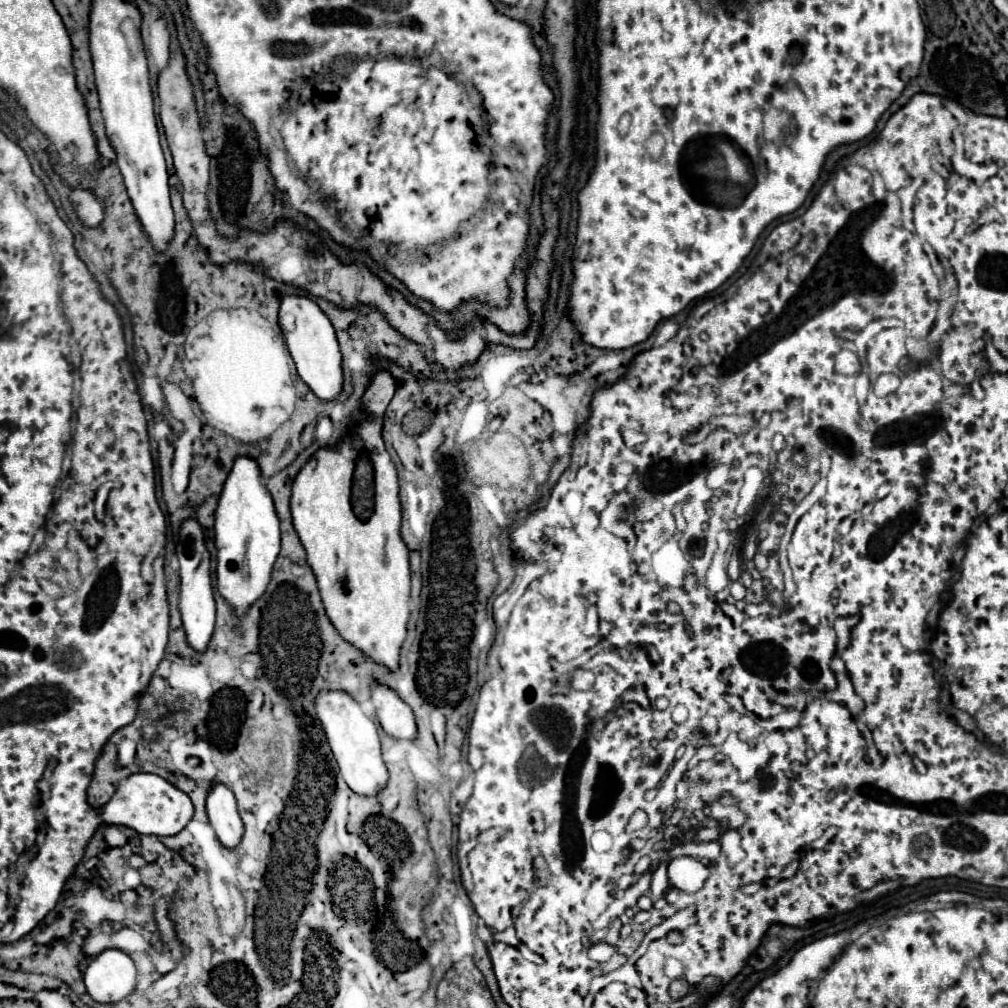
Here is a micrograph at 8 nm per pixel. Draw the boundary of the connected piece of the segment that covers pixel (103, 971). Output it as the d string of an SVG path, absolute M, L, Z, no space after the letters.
M120 949L102 951L86 969L86 989L98 1003L120 1001L120 989L126 981L134 981L136 967Z

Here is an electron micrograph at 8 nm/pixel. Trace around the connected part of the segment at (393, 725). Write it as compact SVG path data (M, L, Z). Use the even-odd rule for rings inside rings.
M376 683L372 687L372 701L376 707L378 721L390 737L398 737L398 739L406 739L406 741L416 739L414 713L392 689Z

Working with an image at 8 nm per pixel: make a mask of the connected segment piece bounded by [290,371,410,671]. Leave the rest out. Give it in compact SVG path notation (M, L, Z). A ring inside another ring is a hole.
M380 371L372 377L366 393L364 393L364 409L366 413L370 415L364 423L360 423L355 427L360 429L354 429L354 435L364 443L364 445L352 445L350 435L341 439L335 447L326 449L318 449L312 459L302 467L302 471L298 473L298 477L294 479L294 485L292 485L292 501L290 501L290 509L292 509L292 521L294 521L294 531L298 533L300 537L300 543L306 551L306 563L310 565L316 581L318 581L318 589L320 589L320 597L322 597L322 605L326 609L326 615L330 617L330 623L334 625L334 629L338 629L338 635L348 641L350 645L354 645L358 651L362 651L366 657L370 657L374 663L380 663L384 665L388 671L396 671L398 669L398 663L400 663L400 647L406 639L406 625L408 625L408 619L410 619L410 609L408 609L408 599L410 599L410 569L408 569L408 549L400 537L400 501L398 501L398 475L396 475L396 467L384 447L384 441L382 441L382 415L394 395L394 379L390 373L386 371Z

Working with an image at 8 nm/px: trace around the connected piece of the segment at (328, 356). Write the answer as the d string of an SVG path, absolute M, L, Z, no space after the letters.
M284 297L280 305L280 327L286 335L290 355L296 363L298 375L312 389L312 393L322 401L334 401L342 393L344 373L342 373L342 355L338 341L334 337L334 327L322 309L308 297Z

